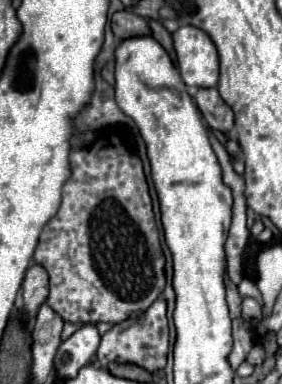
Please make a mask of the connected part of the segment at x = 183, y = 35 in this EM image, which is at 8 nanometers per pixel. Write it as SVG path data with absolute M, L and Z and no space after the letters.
M181 25L173 33L173 45L177 53L177 63L179 63L179 73L181 79L185 81L187 87L215 87L219 81L219 55L209 39L209 35L193 25Z

